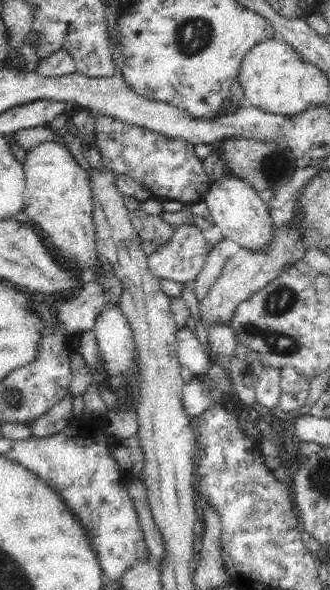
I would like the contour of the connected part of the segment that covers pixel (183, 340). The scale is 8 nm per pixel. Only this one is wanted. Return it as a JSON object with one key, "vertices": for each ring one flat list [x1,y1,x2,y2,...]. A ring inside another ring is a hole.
{"vertices":[[192,324,180,327,176,333,177,357,185,375,207,373,210,353,201,347]]}

